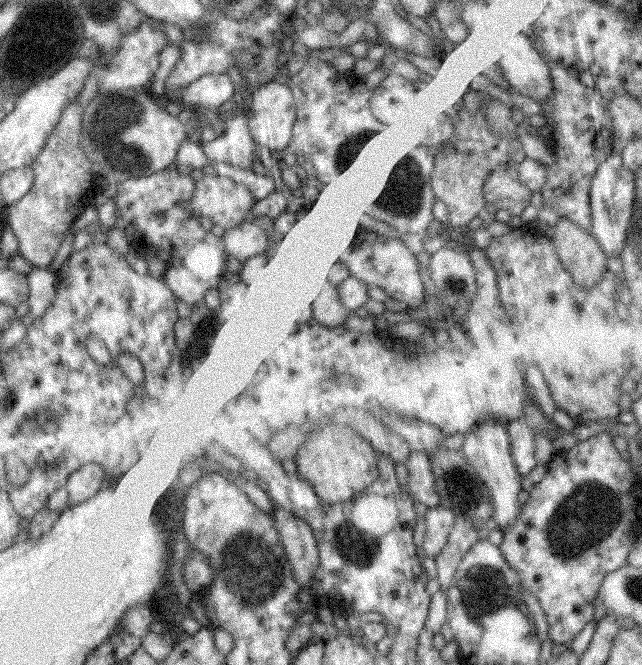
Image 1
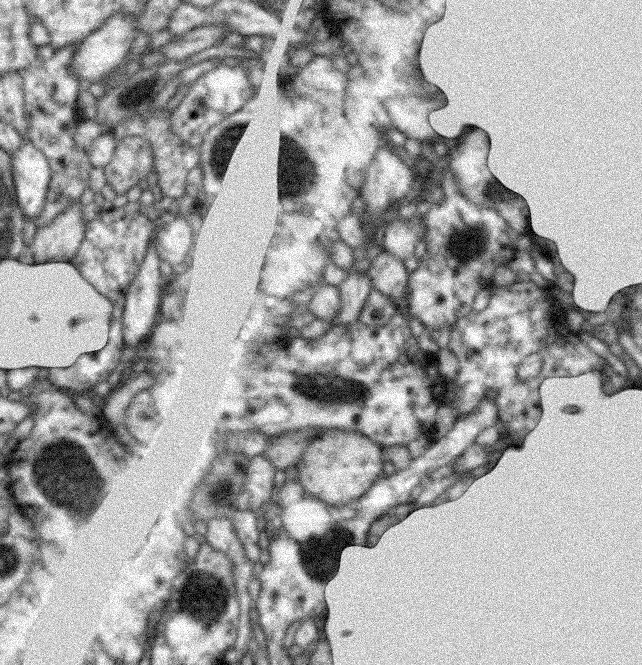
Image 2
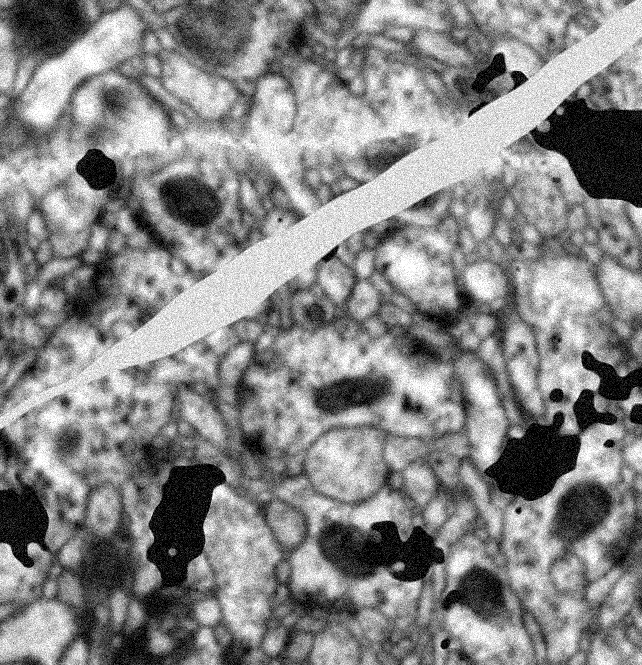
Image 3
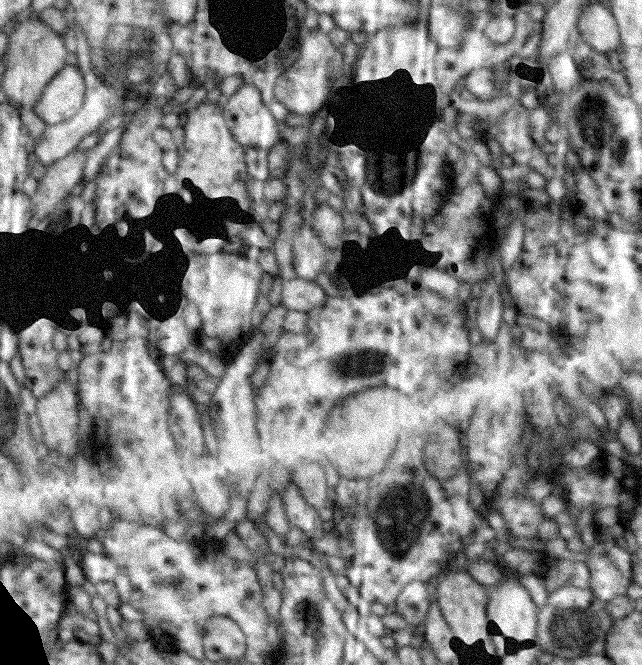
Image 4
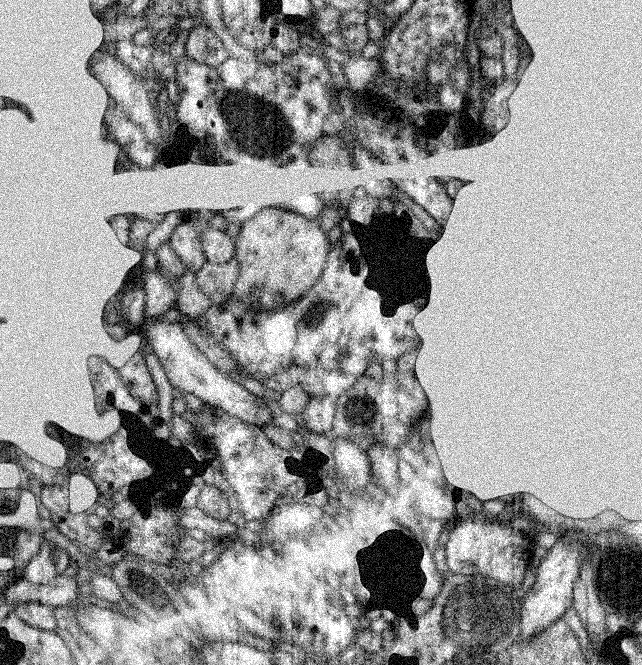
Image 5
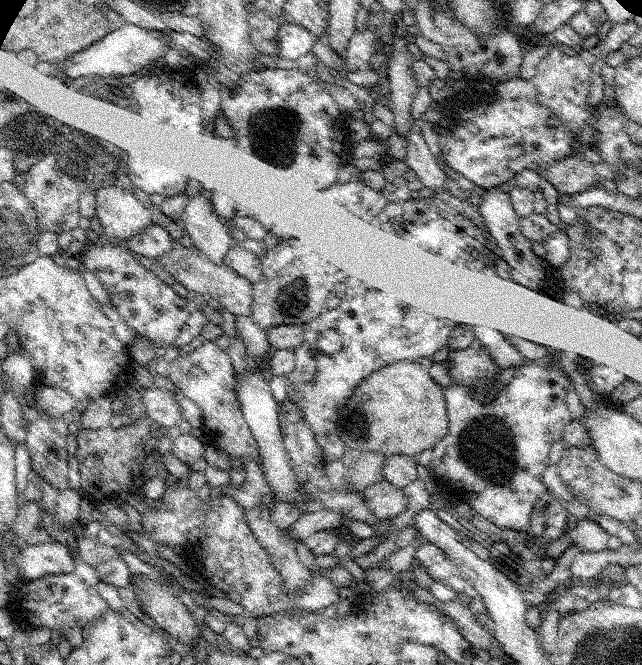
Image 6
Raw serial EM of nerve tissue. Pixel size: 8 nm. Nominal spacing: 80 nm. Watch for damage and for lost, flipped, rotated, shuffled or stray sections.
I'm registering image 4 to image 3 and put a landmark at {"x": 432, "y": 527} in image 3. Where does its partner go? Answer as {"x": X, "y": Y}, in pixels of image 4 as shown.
{"x": 319, "y": 536}

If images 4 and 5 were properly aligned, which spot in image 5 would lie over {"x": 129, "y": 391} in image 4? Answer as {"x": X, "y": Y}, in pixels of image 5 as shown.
{"x": 121, "y": 447}

